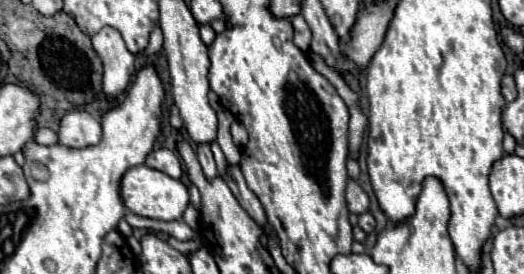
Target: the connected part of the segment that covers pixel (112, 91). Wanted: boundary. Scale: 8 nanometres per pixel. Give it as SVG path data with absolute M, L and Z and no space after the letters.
M102 28L98 34L92 36L92 44L104 64L104 80L102 80L104 96L106 100L112 102L130 84L130 78L136 70L134 56L124 46L120 32L114 28Z

